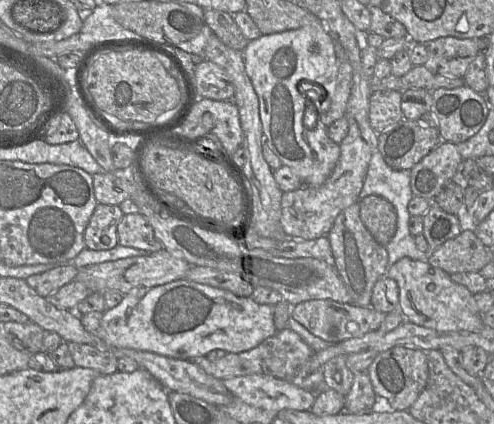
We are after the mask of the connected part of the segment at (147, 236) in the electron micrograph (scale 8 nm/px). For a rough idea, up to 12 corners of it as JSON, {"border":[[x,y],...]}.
{"border":[[141,213],[124,214],[118,244],[147,253],[161,250]]}

